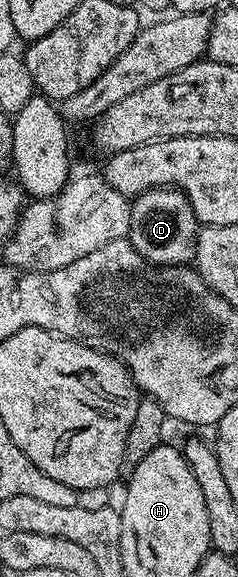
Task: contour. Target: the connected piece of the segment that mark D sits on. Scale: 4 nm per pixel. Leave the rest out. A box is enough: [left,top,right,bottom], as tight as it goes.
[129,188,200,265]

